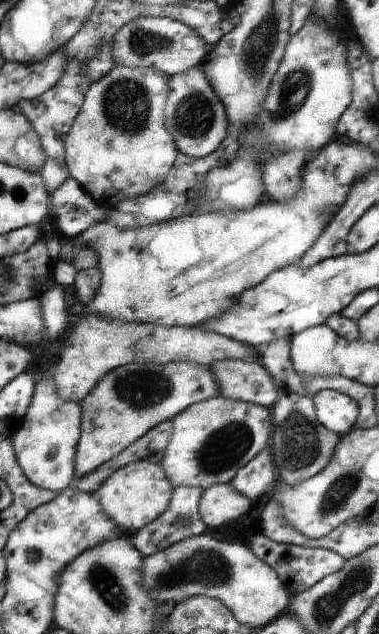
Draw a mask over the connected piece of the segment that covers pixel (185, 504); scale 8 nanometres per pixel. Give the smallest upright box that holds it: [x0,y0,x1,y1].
[130,486,207,557]

